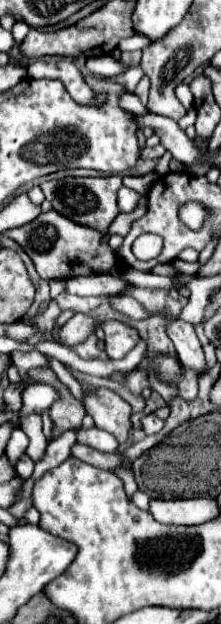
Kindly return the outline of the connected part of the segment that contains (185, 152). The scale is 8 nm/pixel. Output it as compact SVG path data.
M147 112L143 116L133 116L133 120L137 122L139 128L145 128L145 126L153 128L155 134L161 138L161 144L165 146L165 150L169 150L173 158L179 160L181 164L193 164L201 160L201 156L205 156L205 150L199 152L193 146L193 142L185 136L185 132L177 126L177 122L167 116Z

